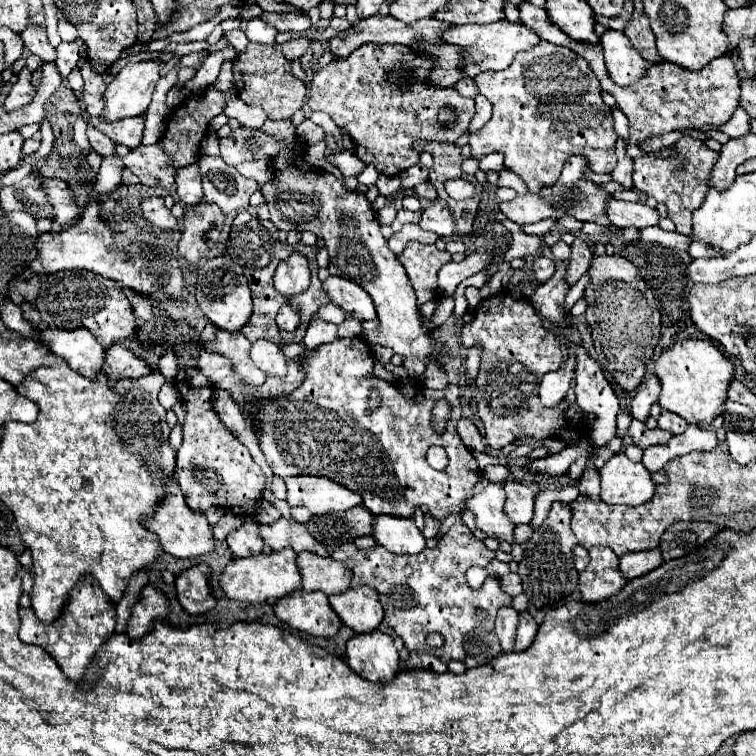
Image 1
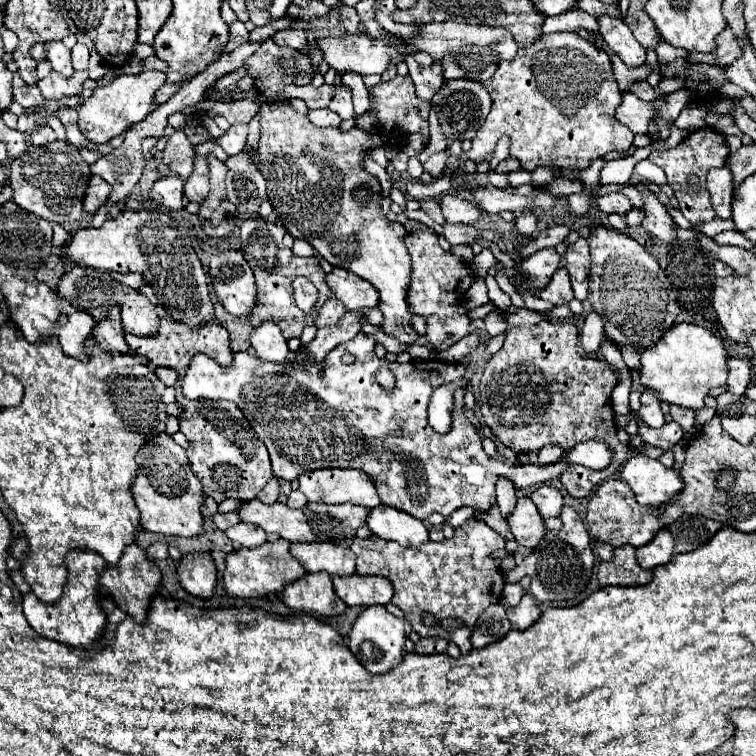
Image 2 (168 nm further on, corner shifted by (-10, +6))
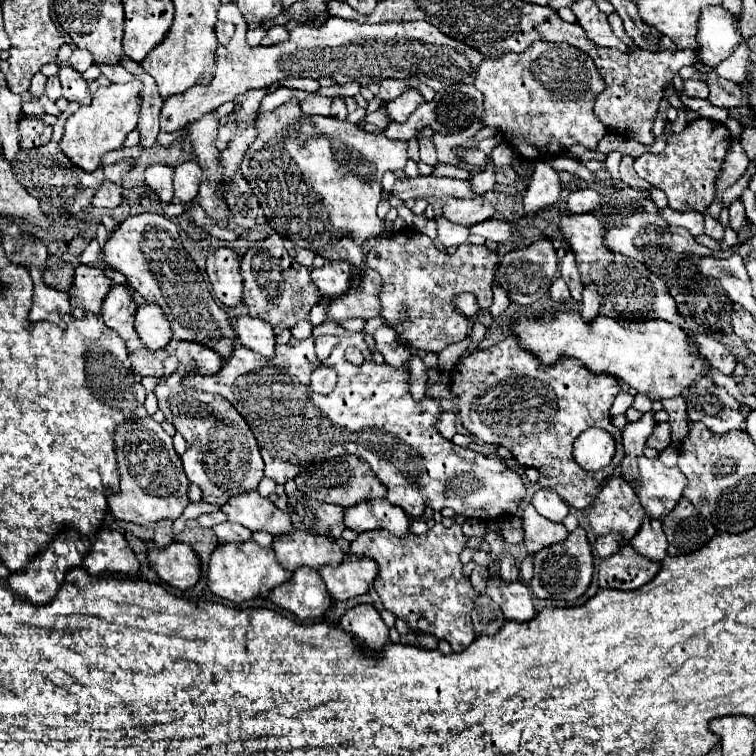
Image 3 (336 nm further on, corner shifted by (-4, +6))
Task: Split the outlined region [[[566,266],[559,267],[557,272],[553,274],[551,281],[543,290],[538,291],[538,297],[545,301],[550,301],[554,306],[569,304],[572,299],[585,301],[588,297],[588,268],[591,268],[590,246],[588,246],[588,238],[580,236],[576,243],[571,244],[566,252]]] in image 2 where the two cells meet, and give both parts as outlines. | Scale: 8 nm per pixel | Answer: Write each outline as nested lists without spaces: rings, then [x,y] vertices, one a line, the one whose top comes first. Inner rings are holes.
[[[580,236],[566,252],[566,269],[569,272],[574,298],[585,301],[588,297],[588,268],[591,268],[588,238]]]
[[[566,266],[559,267],[553,274],[547,286],[536,293],[538,297],[545,301],[550,301],[554,306],[569,304],[574,299],[574,291],[567,272]]]

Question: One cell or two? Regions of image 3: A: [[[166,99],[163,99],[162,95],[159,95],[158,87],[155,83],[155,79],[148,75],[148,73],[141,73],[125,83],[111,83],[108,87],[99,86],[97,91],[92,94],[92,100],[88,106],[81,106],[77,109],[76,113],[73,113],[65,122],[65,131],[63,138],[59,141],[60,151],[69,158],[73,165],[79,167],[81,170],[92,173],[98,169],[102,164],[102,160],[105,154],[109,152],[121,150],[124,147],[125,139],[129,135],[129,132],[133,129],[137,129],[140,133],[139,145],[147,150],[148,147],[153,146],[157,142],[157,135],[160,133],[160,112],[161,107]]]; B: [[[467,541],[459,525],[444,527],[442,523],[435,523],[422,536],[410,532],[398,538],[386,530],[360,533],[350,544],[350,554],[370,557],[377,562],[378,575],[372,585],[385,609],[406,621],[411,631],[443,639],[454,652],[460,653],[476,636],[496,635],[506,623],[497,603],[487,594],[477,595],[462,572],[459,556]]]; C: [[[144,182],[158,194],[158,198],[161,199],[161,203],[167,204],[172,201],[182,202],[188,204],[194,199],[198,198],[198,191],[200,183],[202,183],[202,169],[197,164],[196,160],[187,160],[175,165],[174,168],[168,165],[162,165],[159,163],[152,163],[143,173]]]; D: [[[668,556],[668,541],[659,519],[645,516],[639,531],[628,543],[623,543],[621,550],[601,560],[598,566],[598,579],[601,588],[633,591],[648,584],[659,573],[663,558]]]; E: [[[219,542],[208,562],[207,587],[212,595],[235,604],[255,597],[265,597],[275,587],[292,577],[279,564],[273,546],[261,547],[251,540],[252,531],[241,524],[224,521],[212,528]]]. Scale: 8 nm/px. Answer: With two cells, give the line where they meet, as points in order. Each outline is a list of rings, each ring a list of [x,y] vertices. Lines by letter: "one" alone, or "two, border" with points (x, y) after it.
A: two, border (134, 78), (141, 84), (136, 128)
B: two, border (477, 595), (473, 600), (473, 606), (469, 615), (476, 635)
C: two, border (173, 168), (172, 185), (175, 200)
D: two, border (627, 543), (650, 560), (661, 562)
E: two, border (250, 540), (234, 542), (219, 543)

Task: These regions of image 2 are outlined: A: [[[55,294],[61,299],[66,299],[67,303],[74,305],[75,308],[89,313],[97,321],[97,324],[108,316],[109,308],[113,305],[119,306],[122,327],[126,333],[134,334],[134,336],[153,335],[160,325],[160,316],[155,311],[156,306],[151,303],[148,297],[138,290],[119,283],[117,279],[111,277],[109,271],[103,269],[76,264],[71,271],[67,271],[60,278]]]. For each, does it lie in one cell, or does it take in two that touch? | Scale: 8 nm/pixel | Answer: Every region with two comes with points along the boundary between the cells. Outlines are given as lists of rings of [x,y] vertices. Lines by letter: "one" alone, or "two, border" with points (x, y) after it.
A: one

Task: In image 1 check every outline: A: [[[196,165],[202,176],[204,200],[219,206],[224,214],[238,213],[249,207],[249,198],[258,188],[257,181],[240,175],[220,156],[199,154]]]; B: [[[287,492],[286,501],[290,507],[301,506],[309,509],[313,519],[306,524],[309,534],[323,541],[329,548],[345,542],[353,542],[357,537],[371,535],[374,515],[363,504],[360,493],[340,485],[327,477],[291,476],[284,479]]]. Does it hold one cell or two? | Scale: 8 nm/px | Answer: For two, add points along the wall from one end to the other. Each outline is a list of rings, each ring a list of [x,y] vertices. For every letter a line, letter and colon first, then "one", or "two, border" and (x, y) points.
A: one
B: two, border (361, 504), (347, 510), (331, 510), (313, 516)

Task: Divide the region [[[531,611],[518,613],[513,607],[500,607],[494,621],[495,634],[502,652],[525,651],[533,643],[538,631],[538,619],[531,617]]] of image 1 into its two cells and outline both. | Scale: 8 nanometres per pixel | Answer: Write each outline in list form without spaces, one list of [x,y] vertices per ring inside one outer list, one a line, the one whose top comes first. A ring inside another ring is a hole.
[[[505,605],[504,607],[500,607],[497,611],[494,621],[494,630],[502,647],[502,652],[513,650],[518,618],[518,611],[511,606]]]
[[[531,611],[519,613],[516,636],[514,636],[514,651],[525,651],[533,643],[535,635],[537,635],[539,621],[538,619],[535,621],[531,614]]]

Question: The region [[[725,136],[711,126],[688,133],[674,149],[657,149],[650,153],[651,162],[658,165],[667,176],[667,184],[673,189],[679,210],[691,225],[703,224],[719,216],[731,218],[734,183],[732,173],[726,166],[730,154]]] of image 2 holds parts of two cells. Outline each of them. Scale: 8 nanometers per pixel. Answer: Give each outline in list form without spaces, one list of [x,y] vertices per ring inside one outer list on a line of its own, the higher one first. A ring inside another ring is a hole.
[[[711,126],[688,133],[687,137],[674,149],[657,149],[650,153],[651,162],[658,165],[667,176],[667,184],[673,189],[674,197],[679,203],[679,210],[691,225],[703,224],[716,217],[710,194],[706,187],[706,178],[710,169],[726,166],[730,154],[725,136]]]
[[[727,166],[710,169],[706,178],[706,187],[710,194],[712,207],[721,219],[731,218],[734,183],[732,173]]]

